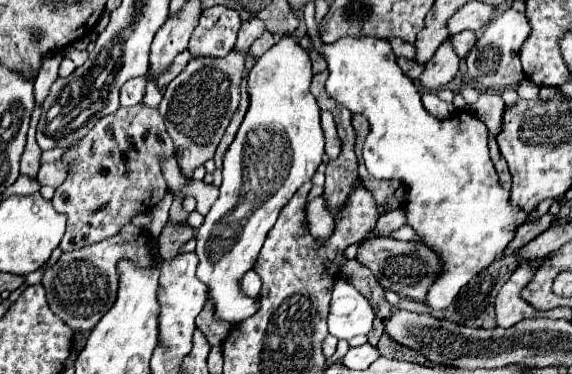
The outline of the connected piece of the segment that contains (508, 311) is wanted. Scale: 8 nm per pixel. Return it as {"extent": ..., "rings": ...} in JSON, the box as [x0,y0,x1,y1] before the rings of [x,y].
{"extent":[496,262,540,328],"rings":[[[538,262],[532,264],[522,264],[514,270],[514,274],[510,276],[510,280],[502,286],[502,290],[496,296],[496,326],[500,328],[510,328],[516,322],[524,320],[524,318],[536,318],[540,316],[538,310],[534,310],[528,302],[522,302],[520,298],[520,290],[522,286],[526,286],[530,274],[534,274],[534,266]]]}

